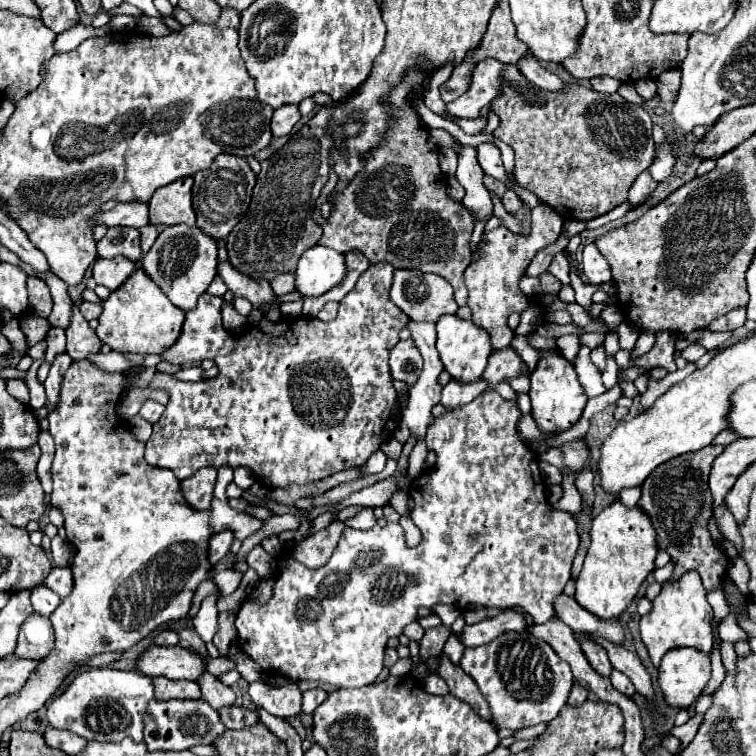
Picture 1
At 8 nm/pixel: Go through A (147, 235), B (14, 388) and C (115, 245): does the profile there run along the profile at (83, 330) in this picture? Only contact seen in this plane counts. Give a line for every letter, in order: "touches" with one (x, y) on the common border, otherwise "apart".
A: apart
B: apart
C: apart

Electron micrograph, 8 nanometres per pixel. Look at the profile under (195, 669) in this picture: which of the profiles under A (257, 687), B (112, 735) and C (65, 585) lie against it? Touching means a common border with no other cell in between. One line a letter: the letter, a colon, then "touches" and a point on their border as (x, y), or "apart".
A: apart
B: touches (143, 673)
C: apart

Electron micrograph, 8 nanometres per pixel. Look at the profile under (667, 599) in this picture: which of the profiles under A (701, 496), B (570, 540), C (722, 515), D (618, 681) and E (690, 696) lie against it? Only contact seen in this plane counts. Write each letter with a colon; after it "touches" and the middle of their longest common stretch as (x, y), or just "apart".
A: touches (697, 574)
B: apart
C: apart
D: apart
E: touches (682, 646)

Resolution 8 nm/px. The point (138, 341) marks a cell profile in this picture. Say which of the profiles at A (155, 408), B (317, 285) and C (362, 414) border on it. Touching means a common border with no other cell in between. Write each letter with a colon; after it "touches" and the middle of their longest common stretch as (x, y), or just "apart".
A: apart
B: apart
C: touches (182, 324)

